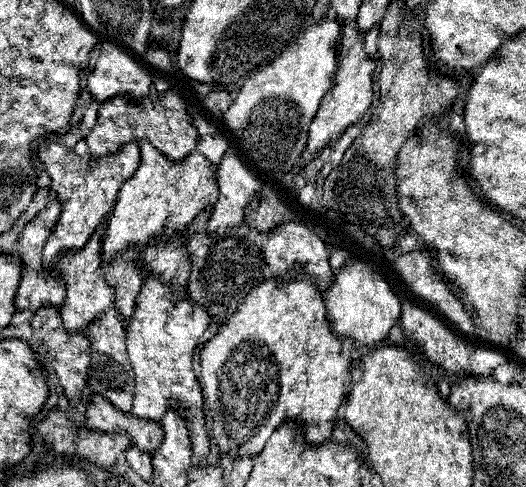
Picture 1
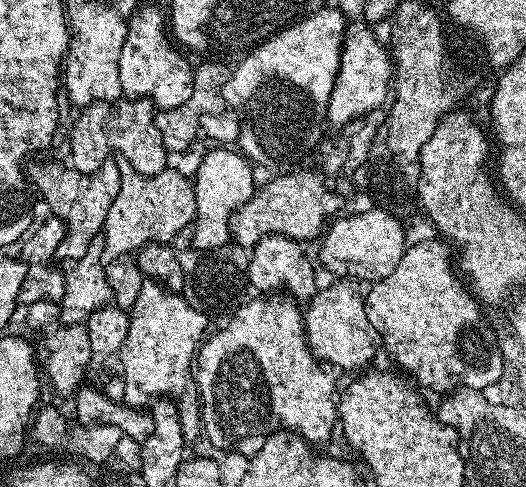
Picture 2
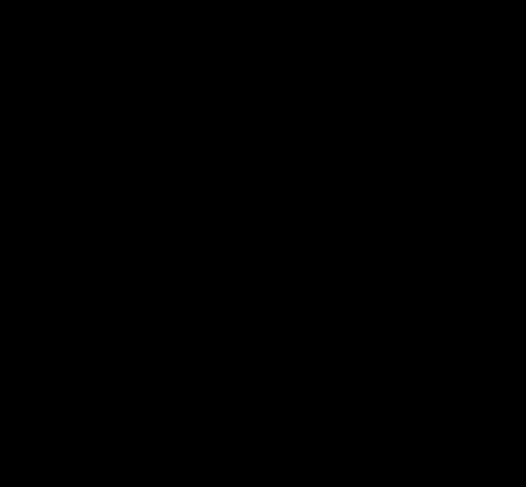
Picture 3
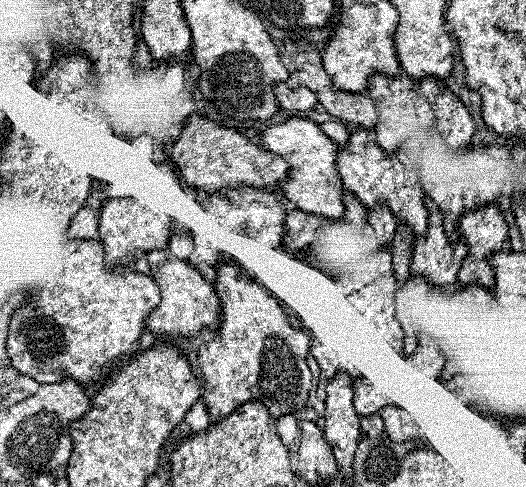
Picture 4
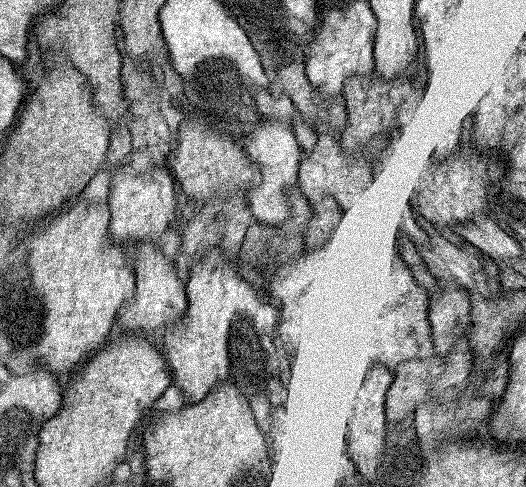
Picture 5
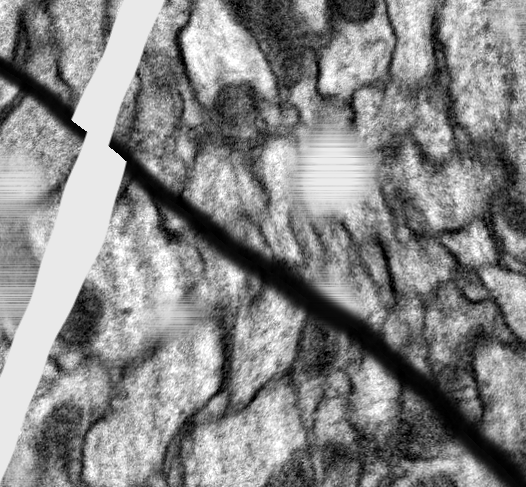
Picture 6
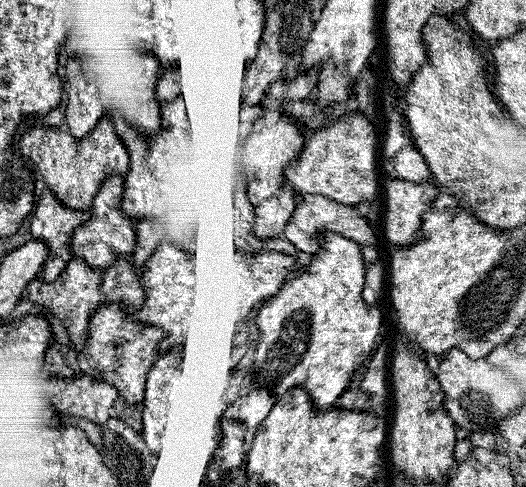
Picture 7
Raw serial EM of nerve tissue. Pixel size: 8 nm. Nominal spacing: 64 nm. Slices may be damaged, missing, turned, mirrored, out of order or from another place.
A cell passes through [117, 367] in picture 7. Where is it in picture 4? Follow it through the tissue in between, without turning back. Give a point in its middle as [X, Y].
[423, 366]

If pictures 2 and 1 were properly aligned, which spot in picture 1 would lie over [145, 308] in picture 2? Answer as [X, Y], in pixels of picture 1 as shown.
[146, 303]

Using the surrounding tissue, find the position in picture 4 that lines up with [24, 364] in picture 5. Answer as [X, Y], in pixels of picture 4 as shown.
[48, 370]

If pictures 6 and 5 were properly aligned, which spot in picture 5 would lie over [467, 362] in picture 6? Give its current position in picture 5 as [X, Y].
[505, 344]

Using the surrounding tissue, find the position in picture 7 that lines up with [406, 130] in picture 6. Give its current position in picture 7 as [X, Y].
[106, 115]

